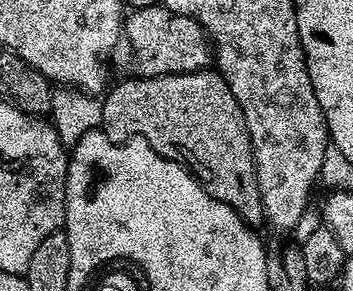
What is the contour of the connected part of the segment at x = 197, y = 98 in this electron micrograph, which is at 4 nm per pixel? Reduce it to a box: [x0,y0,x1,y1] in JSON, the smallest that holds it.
[100,70,266,226]

